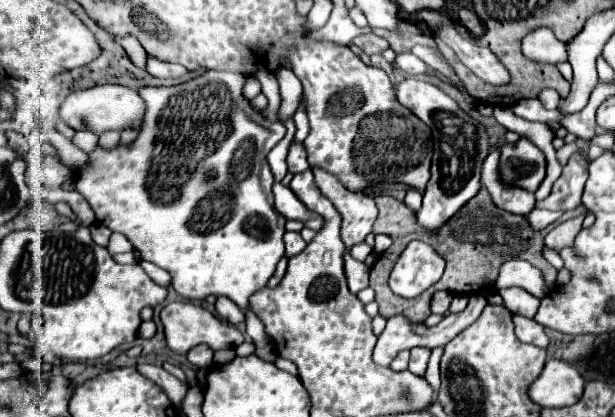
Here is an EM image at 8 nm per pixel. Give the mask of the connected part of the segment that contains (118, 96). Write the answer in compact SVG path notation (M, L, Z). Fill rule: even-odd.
M104 84L104 86L72 92L60 108L60 118L74 130L90 130L96 136L100 136L102 132L108 130L118 130L118 132L126 128L140 130L144 122L144 112L146 112L146 104L136 90L116 84Z

